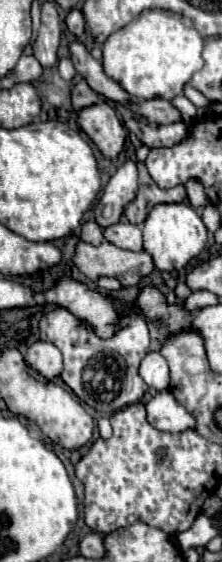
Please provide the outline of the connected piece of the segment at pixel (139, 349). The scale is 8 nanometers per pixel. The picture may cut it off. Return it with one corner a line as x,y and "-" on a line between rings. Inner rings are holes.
53,309
39,321
41,339
53,343
63,353
63,381
73,393
95,407
97,411
113,415
125,405
137,403
147,391
145,381
139,377
139,363
149,351
149,329
145,319
125,309
121,329
111,339
99,339
89,325
83,325
65,309

